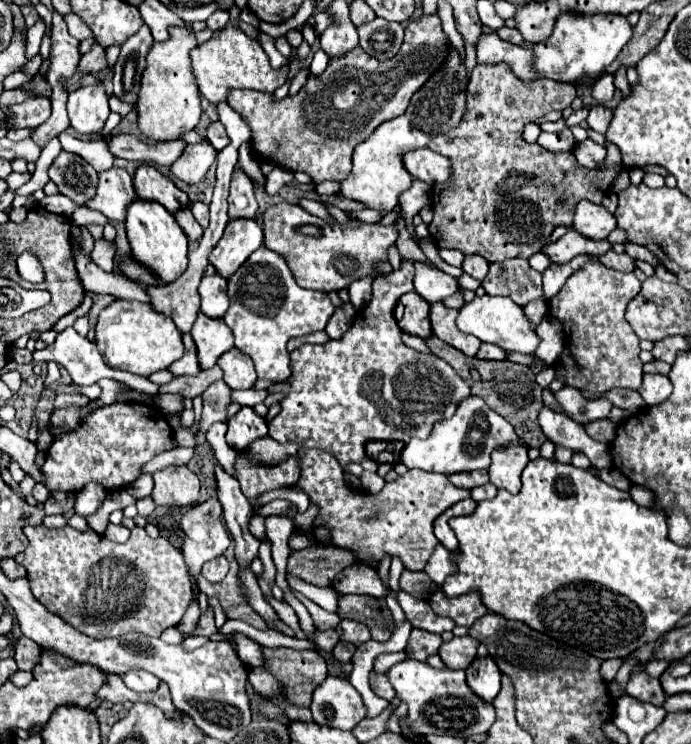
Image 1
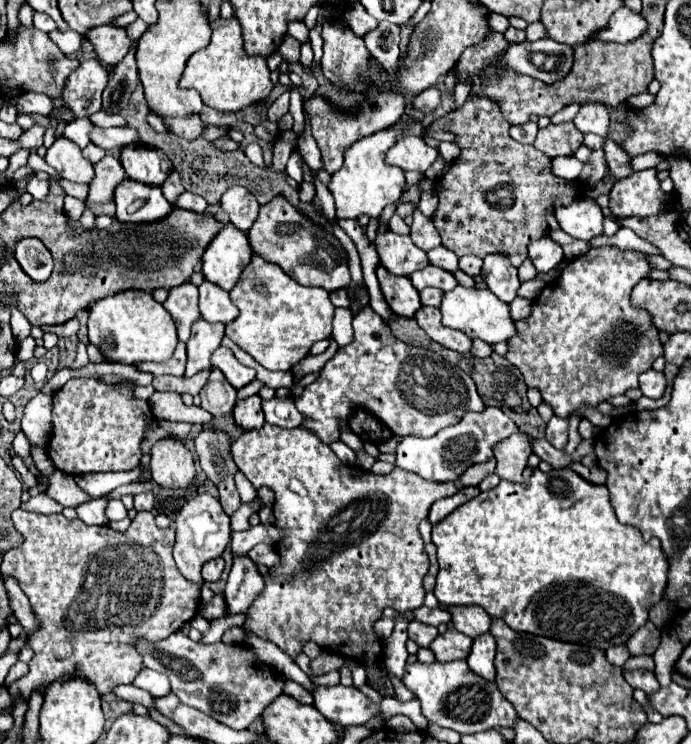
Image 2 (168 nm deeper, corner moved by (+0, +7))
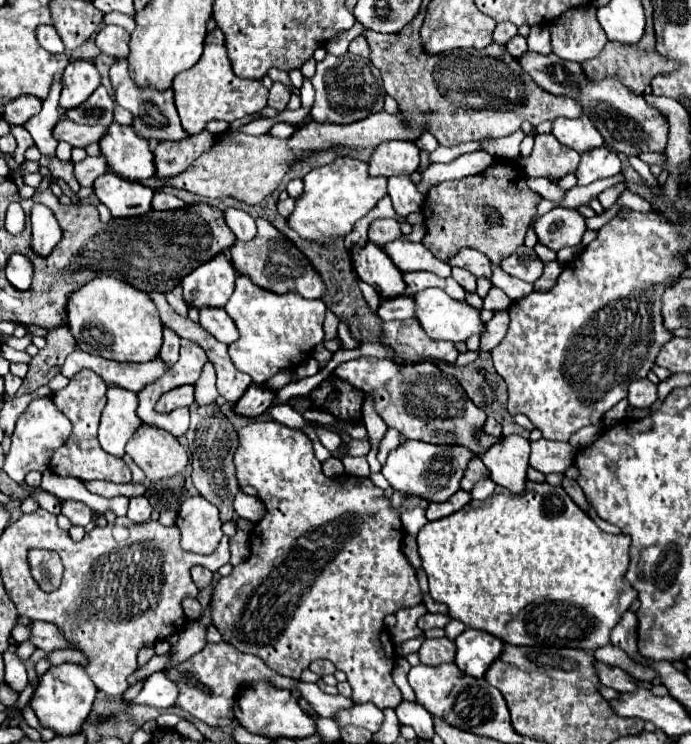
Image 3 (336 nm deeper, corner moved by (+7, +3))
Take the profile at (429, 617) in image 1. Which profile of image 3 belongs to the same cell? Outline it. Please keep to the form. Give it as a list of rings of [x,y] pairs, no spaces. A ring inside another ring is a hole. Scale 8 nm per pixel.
[[[425,614],[425,616],[421,616],[421,620],[417,620],[417,626],[425,632],[425,630],[429,630],[429,628],[445,628],[447,624],[449,624],[449,616],[447,614]]]

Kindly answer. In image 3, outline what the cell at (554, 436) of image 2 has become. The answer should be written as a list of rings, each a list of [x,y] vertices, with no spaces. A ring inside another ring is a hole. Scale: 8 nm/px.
[[[545,438],[531,442],[529,464],[543,474],[551,472],[563,474],[573,464],[573,460],[575,460],[575,448],[569,442],[551,442]]]

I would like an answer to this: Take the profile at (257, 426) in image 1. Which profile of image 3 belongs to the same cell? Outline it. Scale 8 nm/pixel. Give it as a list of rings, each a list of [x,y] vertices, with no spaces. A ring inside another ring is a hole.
[[[251,384],[247,388],[247,392],[243,394],[243,398],[235,404],[235,412],[243,414],[243,416],[259,416],[273,404],[275,394],[277,392],[267,388],[267,386]]]

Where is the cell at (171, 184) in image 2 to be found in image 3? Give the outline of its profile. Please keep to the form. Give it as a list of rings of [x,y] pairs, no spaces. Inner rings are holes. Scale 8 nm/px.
[[[203,130],[201,134],[183,138],[179,142],[159,142],[153,150],[153,160],[157,168],[157,178],[171,178],[189,168],[203,150],[209,150],[213,146],[213,136]]]

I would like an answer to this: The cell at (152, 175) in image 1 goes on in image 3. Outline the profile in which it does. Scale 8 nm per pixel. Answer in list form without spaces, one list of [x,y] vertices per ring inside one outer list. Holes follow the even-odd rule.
[[[113,122],[113,124],[107,128],[105,136],[101,136],[99,146],[101,146],[103,156],[107,158],[109,168],[111,168],[115,174],[119,174],[121,178],[125,178],[125,180],[145,180],[145,178],[155,176],[153,152],[149,150],[149,142],[147,142],[145,138],[137,136],[131,126],[121,126],[121,124]]]

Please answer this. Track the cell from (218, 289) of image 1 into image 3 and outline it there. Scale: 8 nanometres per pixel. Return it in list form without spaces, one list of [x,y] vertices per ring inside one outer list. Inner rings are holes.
[[[203,308],[201,312],[201,320],[199,324],[217,340],[221,340],[223,344],[233,344],[239,338],[237,326],[233,324],[233,320],[229,320],[227,312],[223,308]]]

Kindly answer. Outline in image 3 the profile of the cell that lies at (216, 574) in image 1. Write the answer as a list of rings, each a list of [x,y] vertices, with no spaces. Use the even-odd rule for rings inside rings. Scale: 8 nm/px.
[[[193,566],[193,568],[191,568],[191,578],[193,578],[195,586],[201,590],[201,588],[205,588],[205,586],[211,584],[213,572],[207,570],[207,568],[203,568],[203,566]]]

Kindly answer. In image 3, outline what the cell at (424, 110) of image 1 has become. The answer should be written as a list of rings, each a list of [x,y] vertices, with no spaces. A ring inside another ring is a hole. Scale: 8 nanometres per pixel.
[[[337,158],[335,162],[311,170],[305,178],[305,192],[295,202],[295,210],[287,218],[287,226],[303,240],[329,246],[335,238],[347,236],[355,222],[361,220],[385,194],[387,178],[367,174],[367,162],[355,158]]]

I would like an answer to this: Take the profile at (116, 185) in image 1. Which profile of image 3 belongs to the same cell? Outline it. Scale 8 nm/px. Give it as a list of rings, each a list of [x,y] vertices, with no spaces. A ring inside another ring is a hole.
[[[87,156],[85,160],[75,164],[73,174],[75,174],[75,178],[79,180],[81,186],[93,186],[93,180],[97,176],[105,174],[105,170],[107,170],[107,160],[103,156],[97,156],[97,158]]]

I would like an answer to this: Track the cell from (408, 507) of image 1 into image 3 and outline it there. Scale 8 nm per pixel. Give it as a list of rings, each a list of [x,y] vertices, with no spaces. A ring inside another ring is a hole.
[[[273,420],[251,422],[241,428],[233,460],[239,484],[253,486],[267,512],[257,524],[257,556],[253,526],[249,532],[249,558],[233,566],[233,572],[213,588],[209,602],[211,624],[221,632],[225,642],[233,644],[239,652],[259,656],[281,676],[299,680],[301,672],[313,660],[325,658],[347,674],[355,704],[371,702],[381,710],[397,708],[403,698],[391,678],[395,648],[383,618],[423,600],[413,566],[401,550],[401,512],[423,504],[423,500],[407,496],[403,498],[401,510],[395,512],[389,508],[389,500],[383,498],[383,490],[373,486],[369,478],[349,474],[327,478],[321,472],[321,462],[313,454],[311,440],[303,432]]]

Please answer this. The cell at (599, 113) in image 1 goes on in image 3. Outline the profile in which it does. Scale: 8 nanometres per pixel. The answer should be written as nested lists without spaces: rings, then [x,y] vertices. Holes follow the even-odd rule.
[[[587,116],[569,120],[569,118],[557,118],[553,120],[553,128],[551,134],[561,142],[567,144],[569,148],[577,150],[579,154],[591,152],[595,148],[601,148],[603,136],[597,132],[597,128],[593,128],[593,122]]]

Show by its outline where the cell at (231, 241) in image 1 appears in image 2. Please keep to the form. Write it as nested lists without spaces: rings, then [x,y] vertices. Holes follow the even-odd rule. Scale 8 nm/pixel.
[[[224,224],[202,256],[204,278],[230,290],[232,284],[238,282],[244,266],[250,262],[250,256],[252,248],[246,232],[232,228],[232,224]]]

